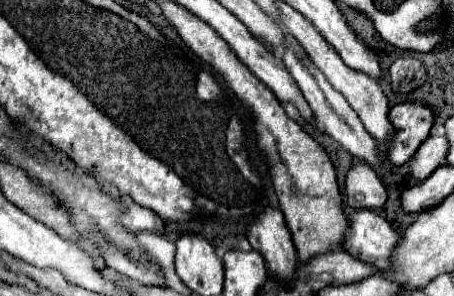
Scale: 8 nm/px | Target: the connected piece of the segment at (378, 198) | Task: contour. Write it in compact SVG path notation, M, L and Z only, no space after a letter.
M358 163L346 175L346 203L352 209L382 209L388 199L388 191L374 169Z

